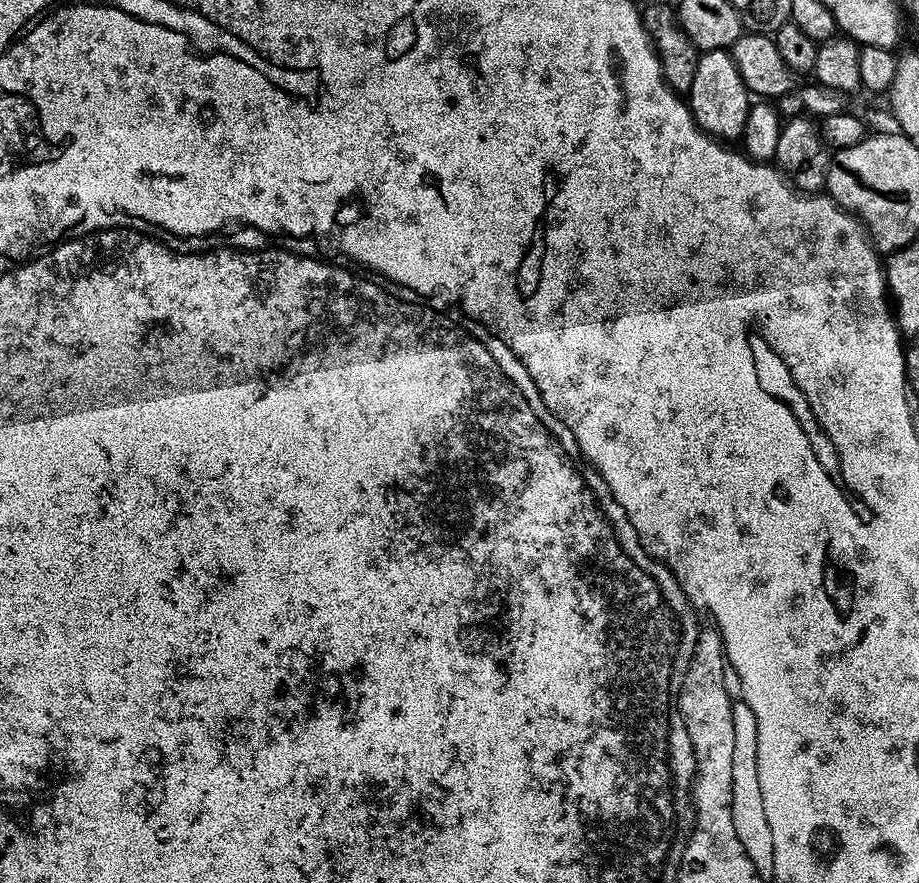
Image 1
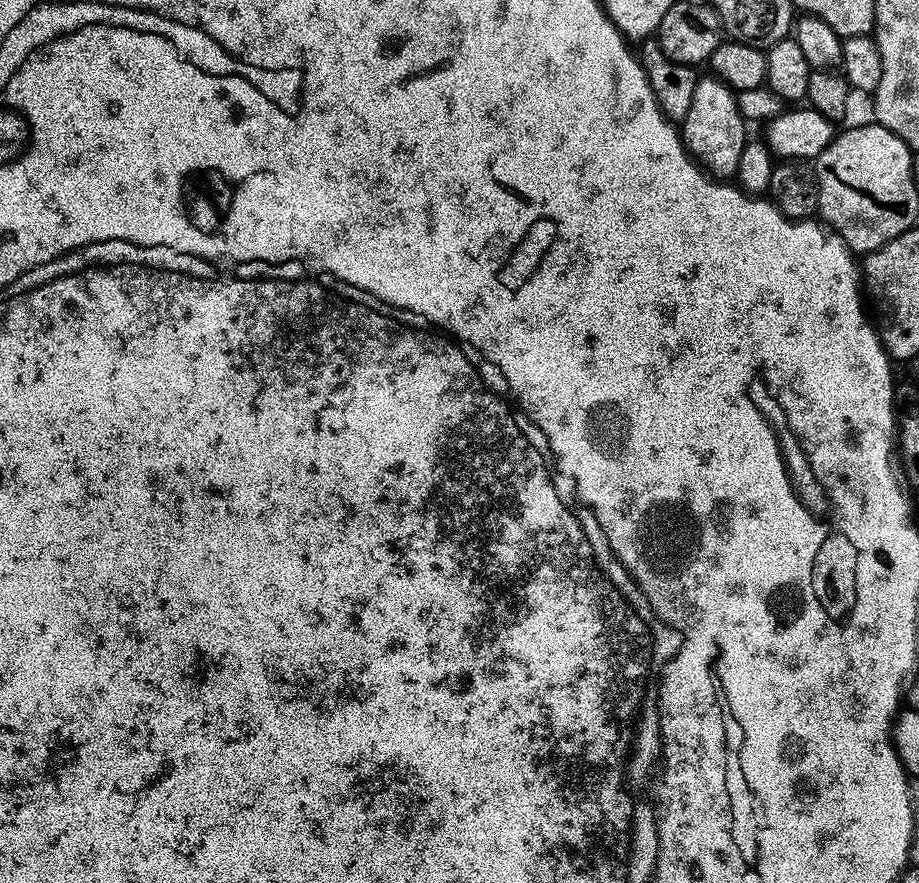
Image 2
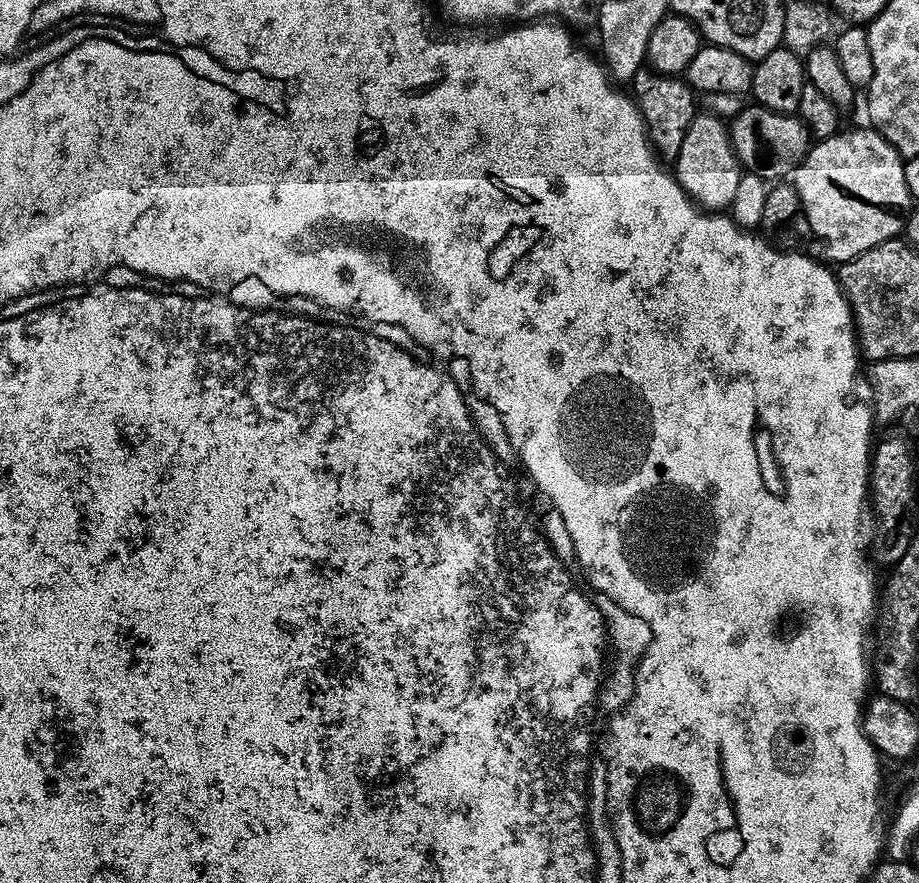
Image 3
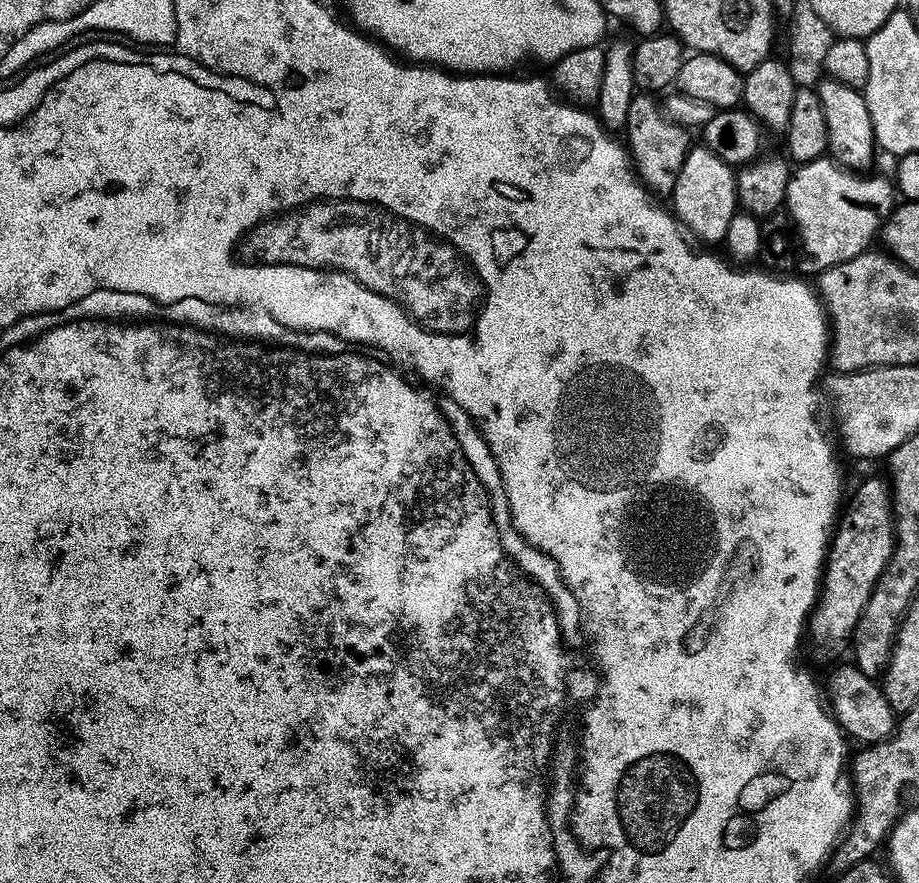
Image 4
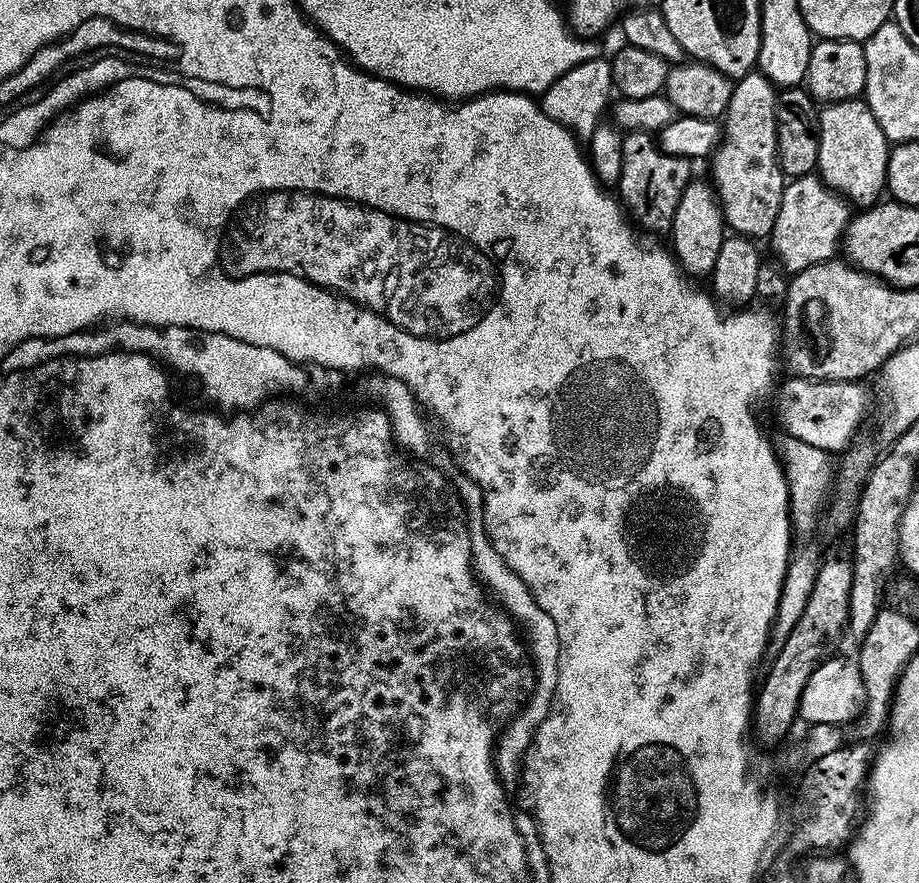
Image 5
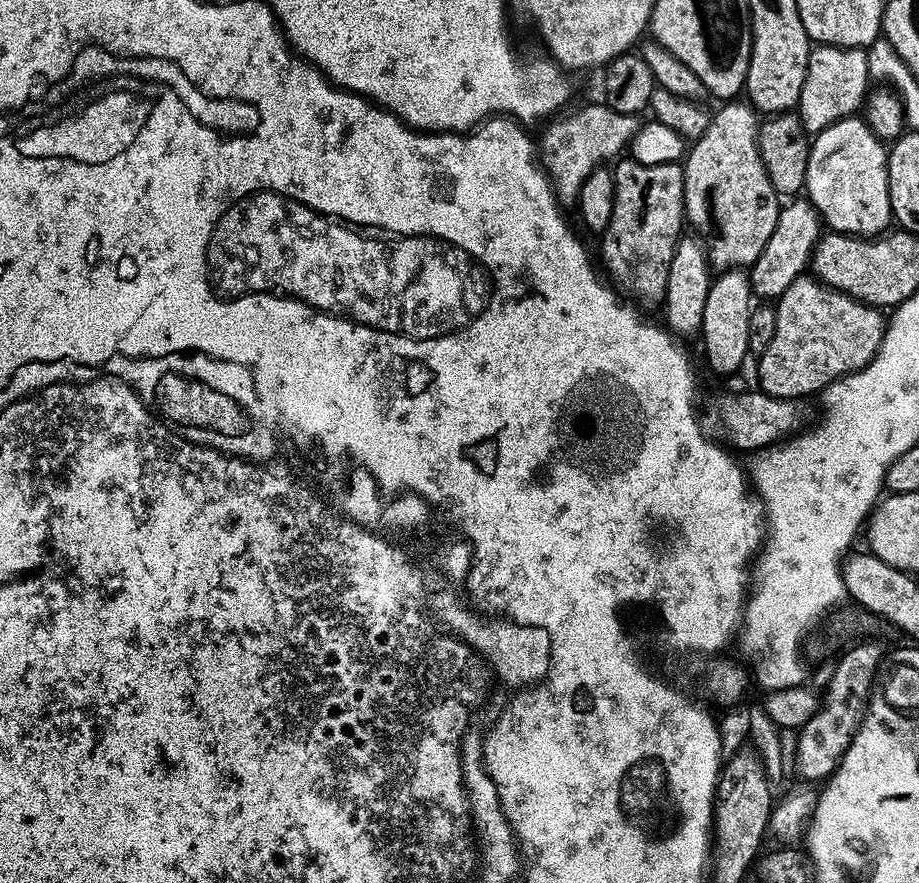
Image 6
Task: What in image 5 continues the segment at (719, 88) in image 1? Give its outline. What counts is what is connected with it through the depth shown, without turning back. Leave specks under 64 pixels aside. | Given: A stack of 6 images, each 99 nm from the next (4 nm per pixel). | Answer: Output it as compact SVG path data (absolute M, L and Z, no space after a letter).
M693 178L688 181L688 185L682 190L678 210L674 210L674 218L670 229L671 236L672 244L670 243L670 248L684 275L689 278L700 278L696 276L711 277L715 270L719 251L722 249L726 237L726 225L720 202L716 199L715 191L707 179Z

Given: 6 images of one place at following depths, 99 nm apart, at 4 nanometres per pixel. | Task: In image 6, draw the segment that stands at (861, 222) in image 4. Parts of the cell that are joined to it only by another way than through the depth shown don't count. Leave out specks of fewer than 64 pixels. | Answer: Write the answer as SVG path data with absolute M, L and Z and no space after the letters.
M807 202L781 207L780 217L776 223L774 234L770 234L770 242L762 250L762 254L750 266L750 288L757 296L765 296L768 302L775 301L805 271L813 248L822 235L822 224L816 215L816 209Z

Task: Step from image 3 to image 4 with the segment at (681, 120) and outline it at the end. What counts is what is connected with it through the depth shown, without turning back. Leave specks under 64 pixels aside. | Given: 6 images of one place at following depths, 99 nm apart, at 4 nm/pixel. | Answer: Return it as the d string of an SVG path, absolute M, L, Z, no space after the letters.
M640 90L630 102L630 111L626 114L622 132L628 135L628 155L645 188L661 197L671 197L674 182L678 182L678 170L682 170L682 162L686 162L686 154L694 144L694 140L688 137L691 136L689 129L671 120L664 112L663 103L655 95Z

